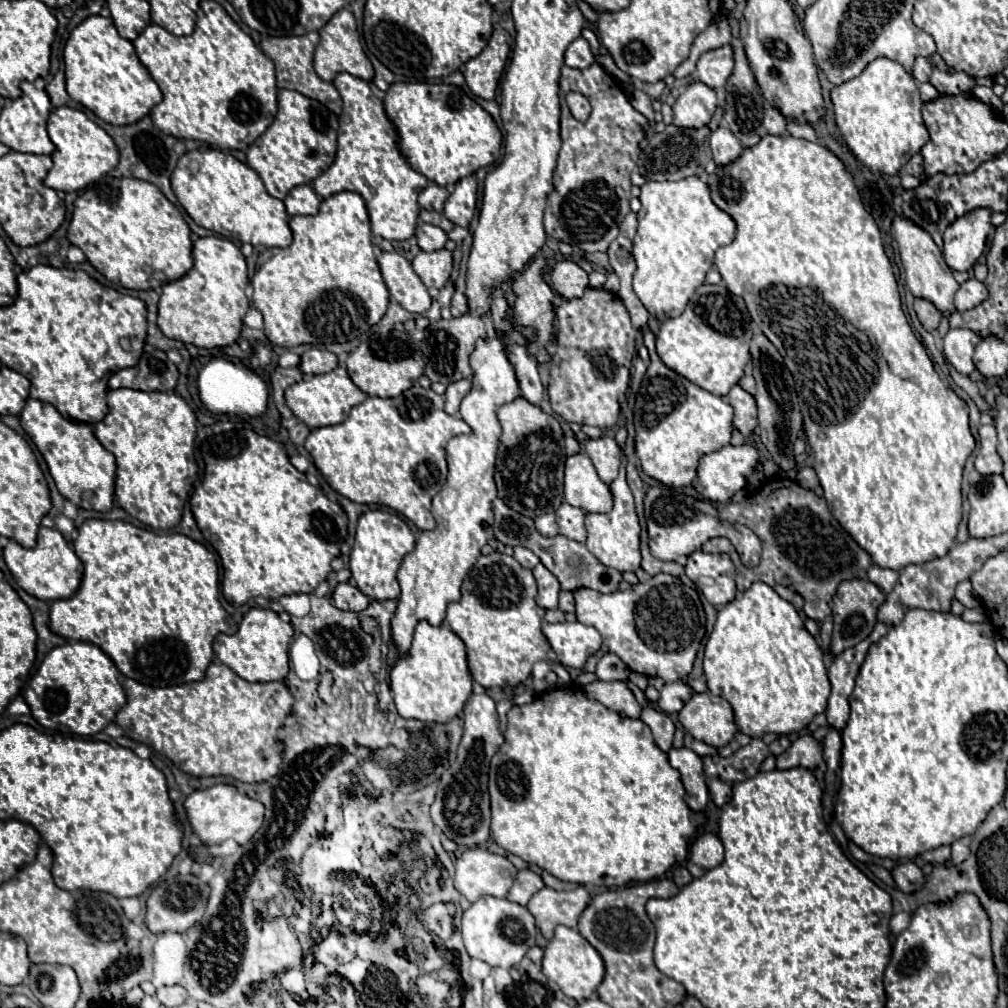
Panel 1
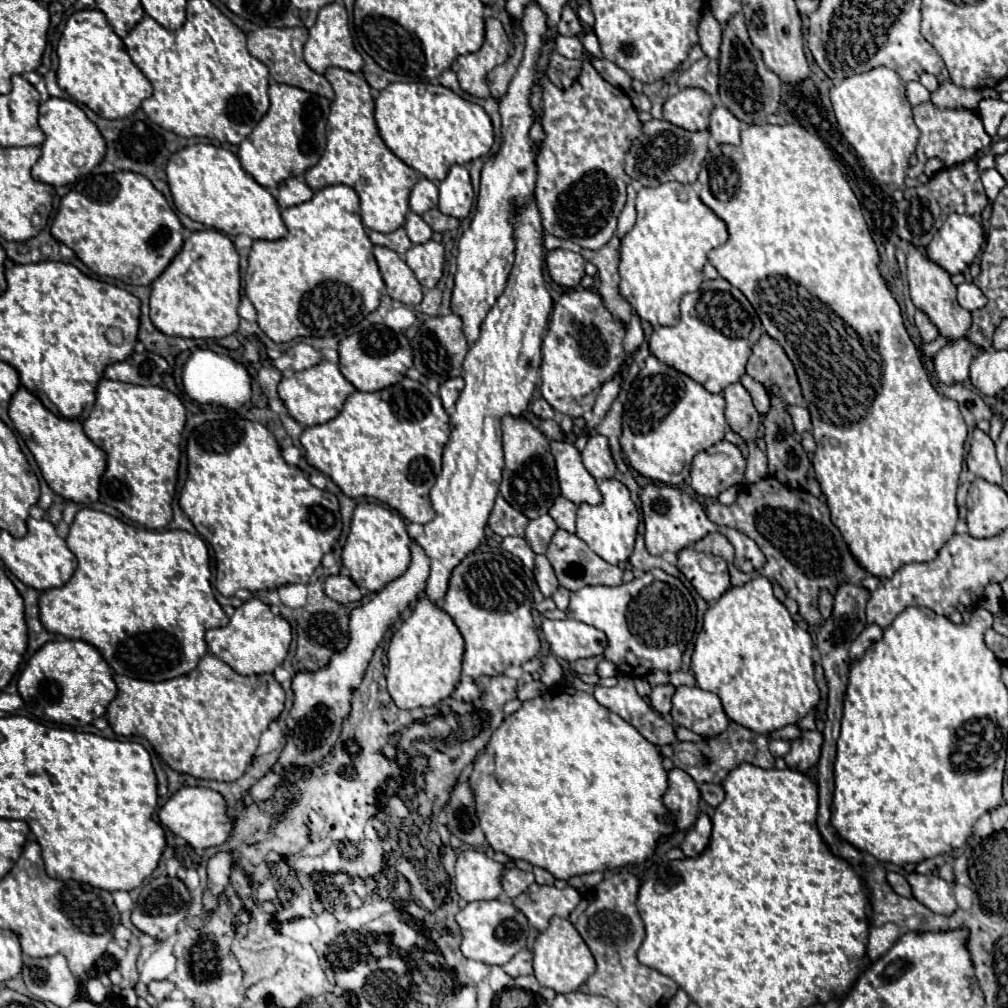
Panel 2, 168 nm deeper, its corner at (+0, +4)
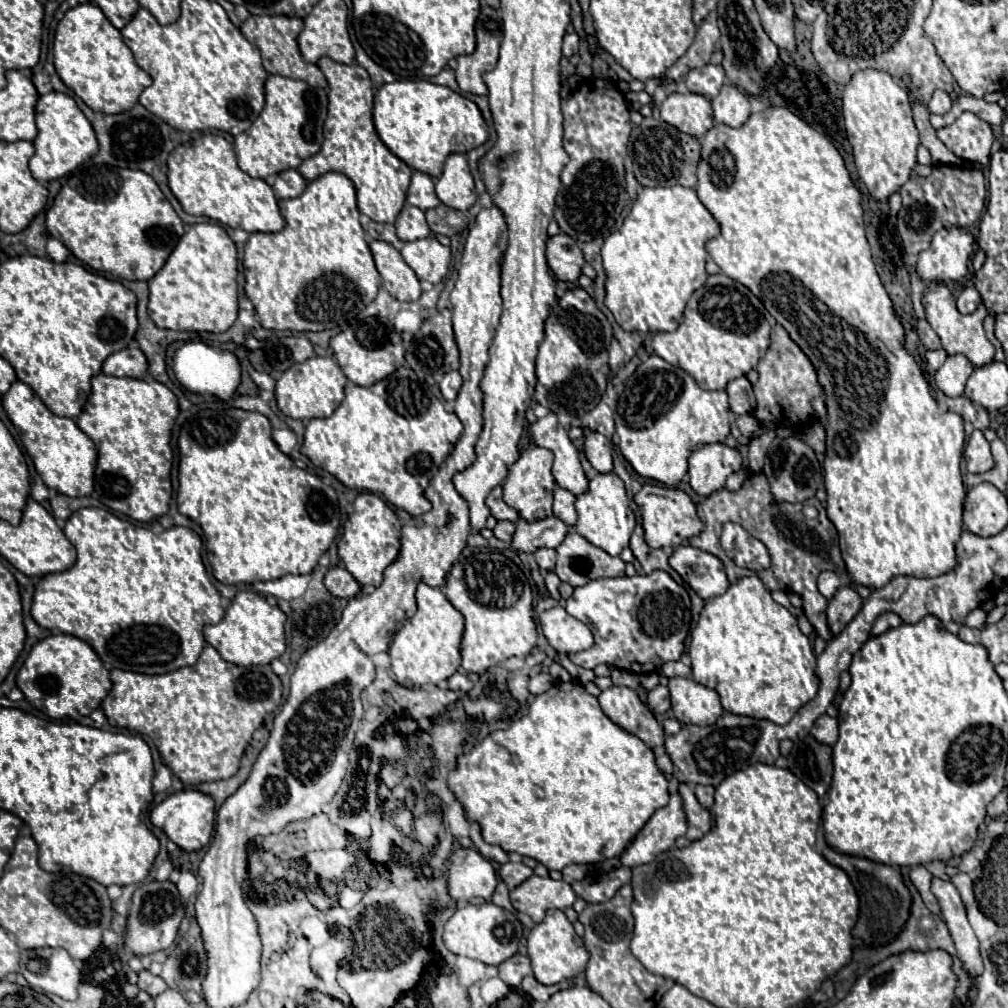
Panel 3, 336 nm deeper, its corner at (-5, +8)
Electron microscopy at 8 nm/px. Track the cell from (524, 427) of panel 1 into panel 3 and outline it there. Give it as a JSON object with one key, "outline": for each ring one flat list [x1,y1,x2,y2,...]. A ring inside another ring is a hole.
{"outline":[[529,445,529,449,521,449,519,459,513,465,509,465,507,479,503,481,503,499,507,501,507,505,517,509,519,517,535,521,553,515,551,505,553,505,553,489,557,487,557,483,551,475,551,463,553,463,553,453,549,449]]}

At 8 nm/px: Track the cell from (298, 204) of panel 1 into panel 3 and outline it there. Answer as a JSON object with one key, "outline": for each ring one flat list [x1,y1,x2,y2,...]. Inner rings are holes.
{"outline":[[287,169,287,171,275,175,273,191,279,201,299,197,305,191,305,187,307,187,307,181,301,177,301,173,297,169]]}

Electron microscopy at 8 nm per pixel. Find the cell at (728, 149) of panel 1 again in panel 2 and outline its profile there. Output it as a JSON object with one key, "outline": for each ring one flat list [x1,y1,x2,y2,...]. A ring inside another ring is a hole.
{"outline":[[724,105,712,109,710,117,710,133,716,143,732,143,738,145,742,131,742,121,738,121]]}

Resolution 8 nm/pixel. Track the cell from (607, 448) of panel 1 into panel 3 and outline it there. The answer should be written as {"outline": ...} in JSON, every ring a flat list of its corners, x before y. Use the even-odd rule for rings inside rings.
{"outline":[[597,431,587,433,583,449,585,449,585,457,599,473,611,473,613,471,613,459,611,459,613,443,605,435,601,435]]}

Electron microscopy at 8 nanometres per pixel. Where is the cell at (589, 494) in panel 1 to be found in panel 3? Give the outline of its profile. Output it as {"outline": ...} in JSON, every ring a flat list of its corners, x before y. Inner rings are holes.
{"outline":[[547,413,535,425,529,425,529,435,531,443,553,451,553,477,559,487,571,491,575,497,589,491,589,479,581,467,577,449,555,413]]}

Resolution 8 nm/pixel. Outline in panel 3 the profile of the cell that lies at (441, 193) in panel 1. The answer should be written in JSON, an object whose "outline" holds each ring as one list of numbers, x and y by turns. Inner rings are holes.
{"outline":[[421,171,413,173,411,185,407,191,407,203,419,207,421,211,427,211,439,205,439,199,435,195,435,183,431,175,425,175]]}

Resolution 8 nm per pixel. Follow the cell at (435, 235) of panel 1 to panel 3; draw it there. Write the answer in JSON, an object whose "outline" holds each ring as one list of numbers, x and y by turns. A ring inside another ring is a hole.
{"outline":[[413,205,403,207,403,211,399,213,399,219,395,221,395,227,401,241,417,241,431,235,425,213,421,209,415,209]]}

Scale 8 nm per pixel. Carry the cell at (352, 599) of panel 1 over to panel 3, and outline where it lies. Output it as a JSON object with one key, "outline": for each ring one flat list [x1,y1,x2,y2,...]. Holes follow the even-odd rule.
{"outline":[[337,565,337,567,333,567,333,569,327,571,327,575,325,575,325,587,335,597,345,597,345,599,355,597,361,591,361,587,355,581,355,577,343,565]]}

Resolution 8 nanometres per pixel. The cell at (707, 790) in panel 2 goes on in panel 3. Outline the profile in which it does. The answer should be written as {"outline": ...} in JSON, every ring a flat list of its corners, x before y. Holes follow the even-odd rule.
{"outline":[[697,785,695,795,697,795,697,799,699,799,699,803,701,803,703,807,707,807,707,809,713,807,713,795,715,795,715,789,713,789,711,785]]}

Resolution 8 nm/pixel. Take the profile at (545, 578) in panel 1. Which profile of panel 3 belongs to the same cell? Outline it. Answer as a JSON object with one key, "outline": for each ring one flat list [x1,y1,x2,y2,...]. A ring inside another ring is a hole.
{"outline":[[537,549,535,551,535,561,543,571,553,571,555,569,555,549]]}

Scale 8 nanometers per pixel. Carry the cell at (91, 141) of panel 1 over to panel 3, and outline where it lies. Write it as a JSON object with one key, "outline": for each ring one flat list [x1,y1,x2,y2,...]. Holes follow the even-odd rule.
{"outline":[[59,91,41,95,35,107,35,121,39,135,33,141,35,155,29,161,29,169,37,181,47,183,53,179,61,179,99,153,99,141,95,137,95,131,73,97]]}

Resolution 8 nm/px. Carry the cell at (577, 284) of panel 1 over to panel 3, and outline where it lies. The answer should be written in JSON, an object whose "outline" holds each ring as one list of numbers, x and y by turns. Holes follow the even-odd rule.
{"outline":[[559,233,547,239,547,263,557,279,577,281,585,261,577,243,569,235]]}

